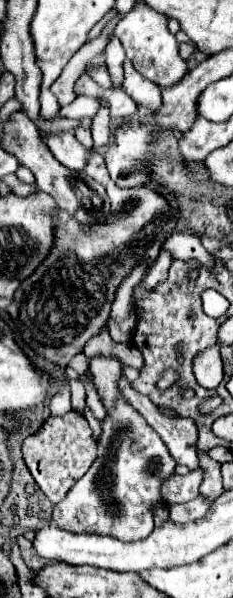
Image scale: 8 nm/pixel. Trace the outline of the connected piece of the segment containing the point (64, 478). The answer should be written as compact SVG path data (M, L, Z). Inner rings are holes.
M70 411L70 413L62 415L62 417L50 417L50 419L46 419L46 423L44 423L44 435L40 435L40 439L38 439L38 433L30 435L23 442L21 452L26 467L30 469L32 477L36 479L36 483L40 485L40 489L48 495L48 499L52 503L58 503L58 501L62 501L66 497L66 493L72 489L72 485L94 463L94 459L96 459L96 443L92 439L92 429L90 429L88 421L80 413Z

